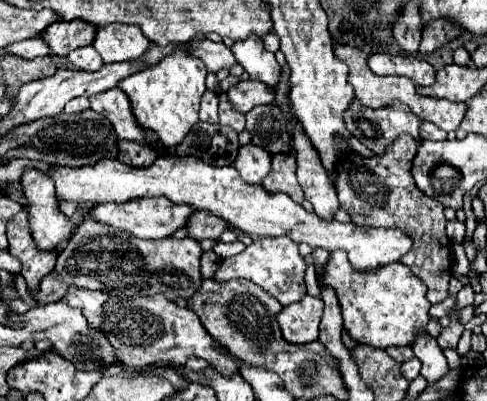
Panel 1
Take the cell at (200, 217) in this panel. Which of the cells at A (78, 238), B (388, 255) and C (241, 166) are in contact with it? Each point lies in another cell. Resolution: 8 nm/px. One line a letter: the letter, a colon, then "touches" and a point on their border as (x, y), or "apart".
A: touches (193, 238)
B: touches (215, 215)
C: apart

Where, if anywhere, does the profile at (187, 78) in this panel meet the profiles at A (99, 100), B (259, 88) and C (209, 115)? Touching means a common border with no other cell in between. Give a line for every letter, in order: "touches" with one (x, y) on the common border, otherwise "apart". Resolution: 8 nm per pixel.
A: touches (132, 110)
B: apart
C: touches (200, 104)

